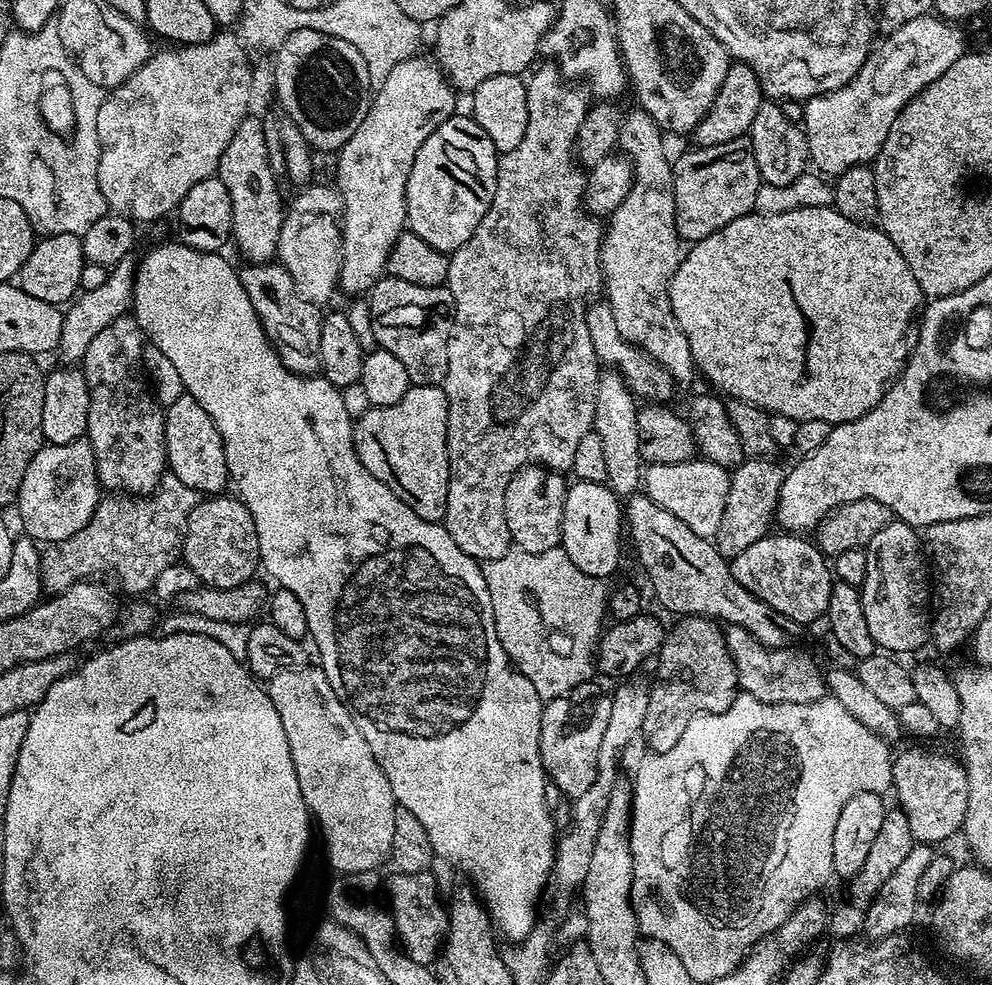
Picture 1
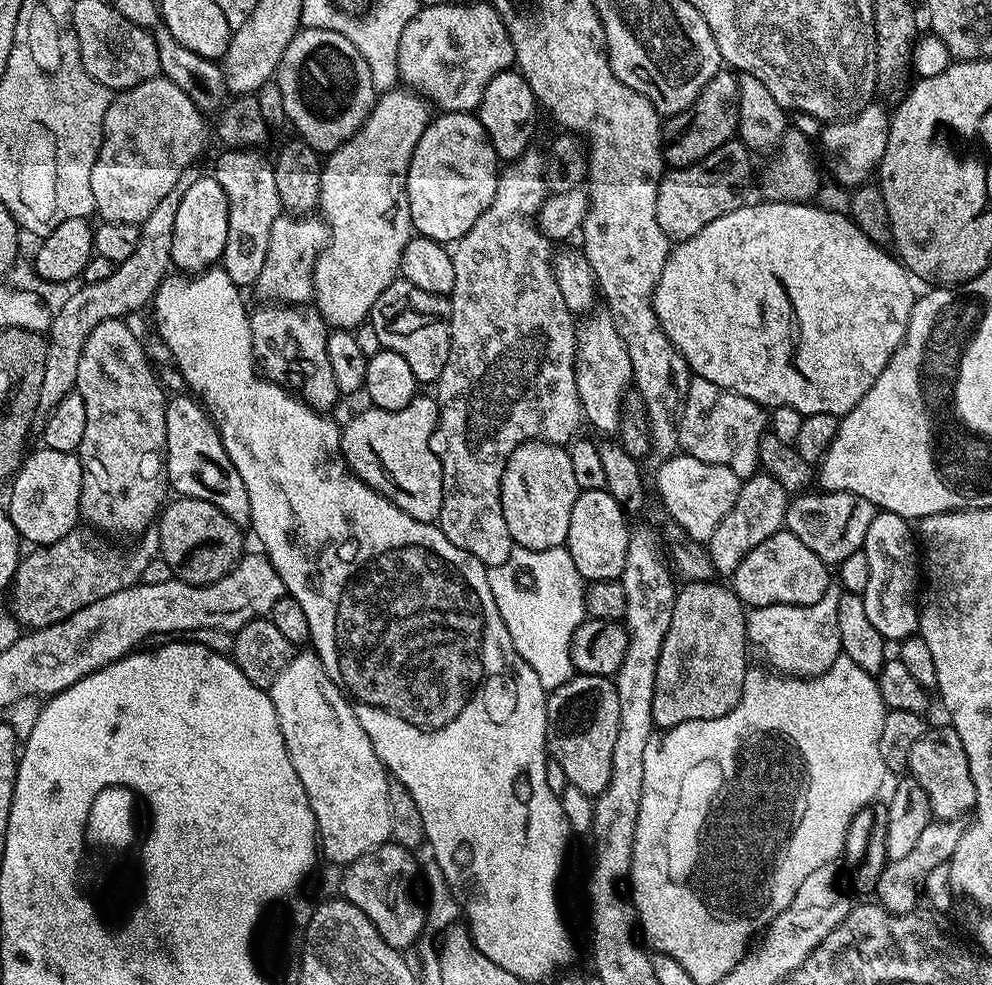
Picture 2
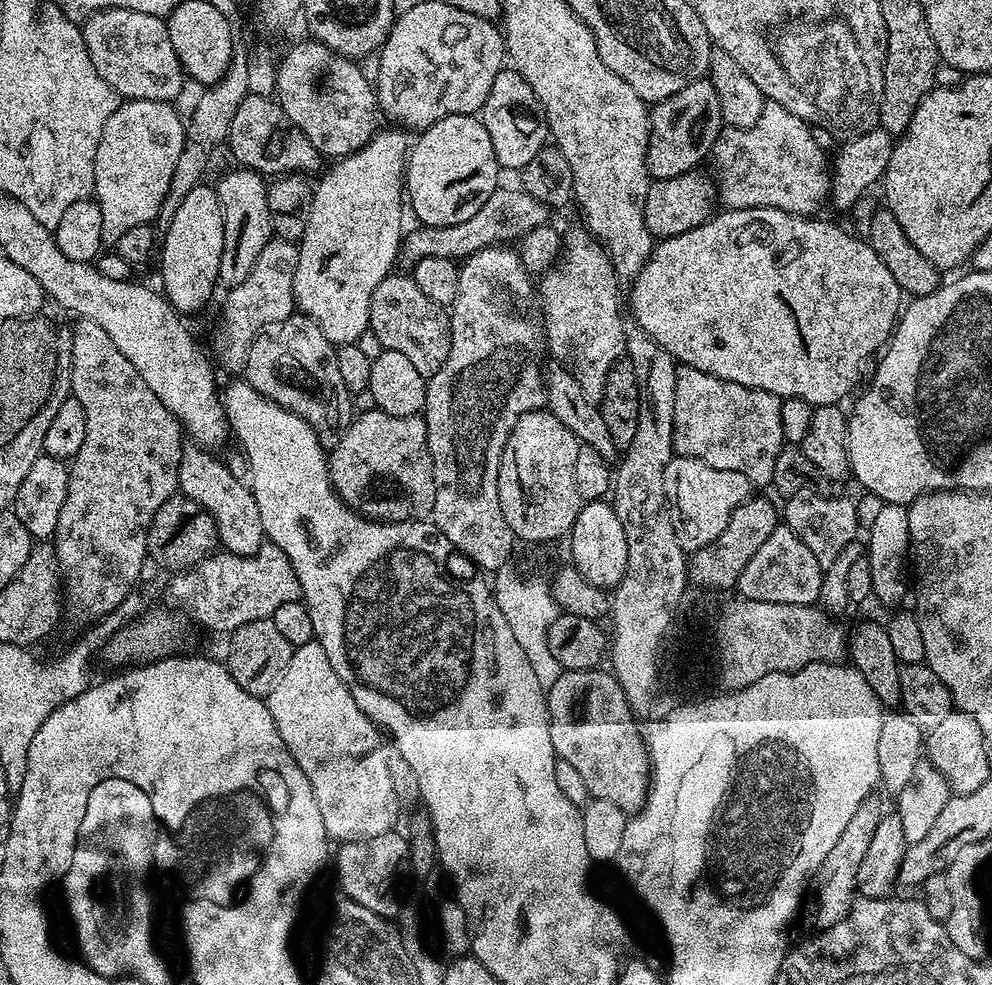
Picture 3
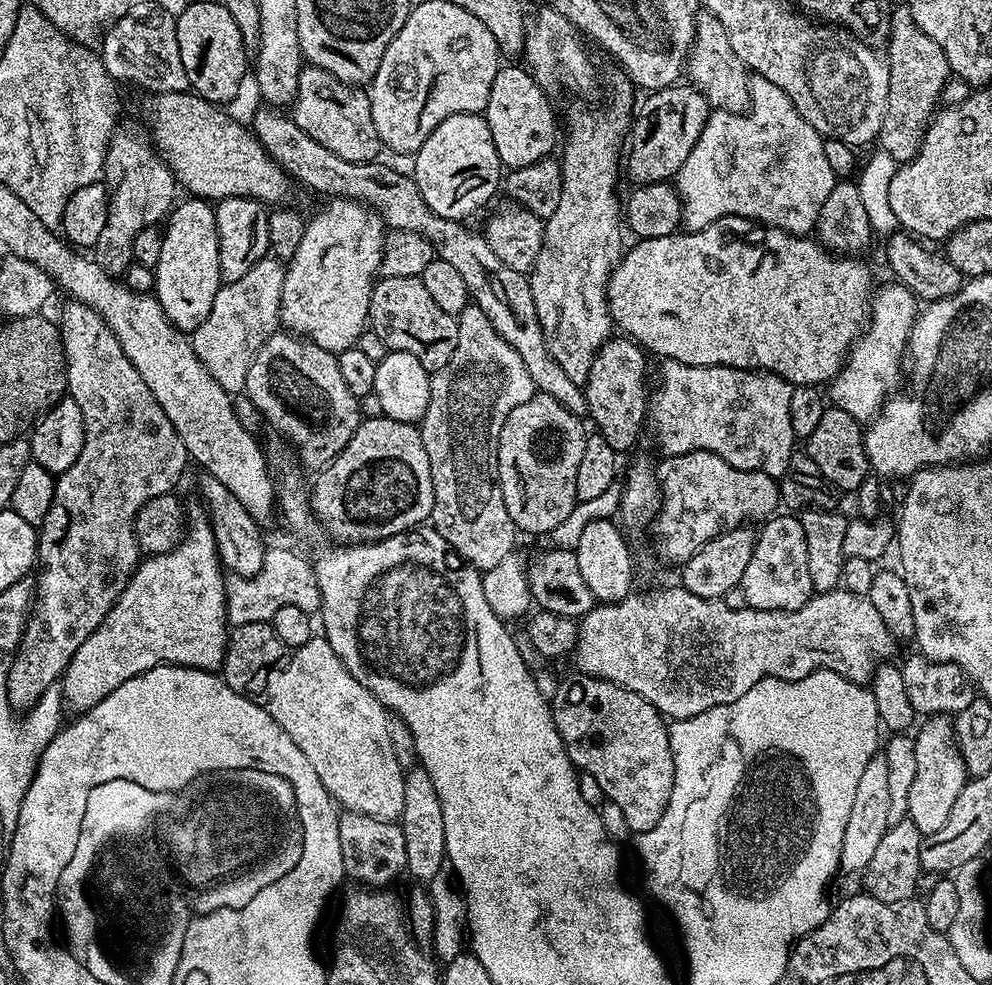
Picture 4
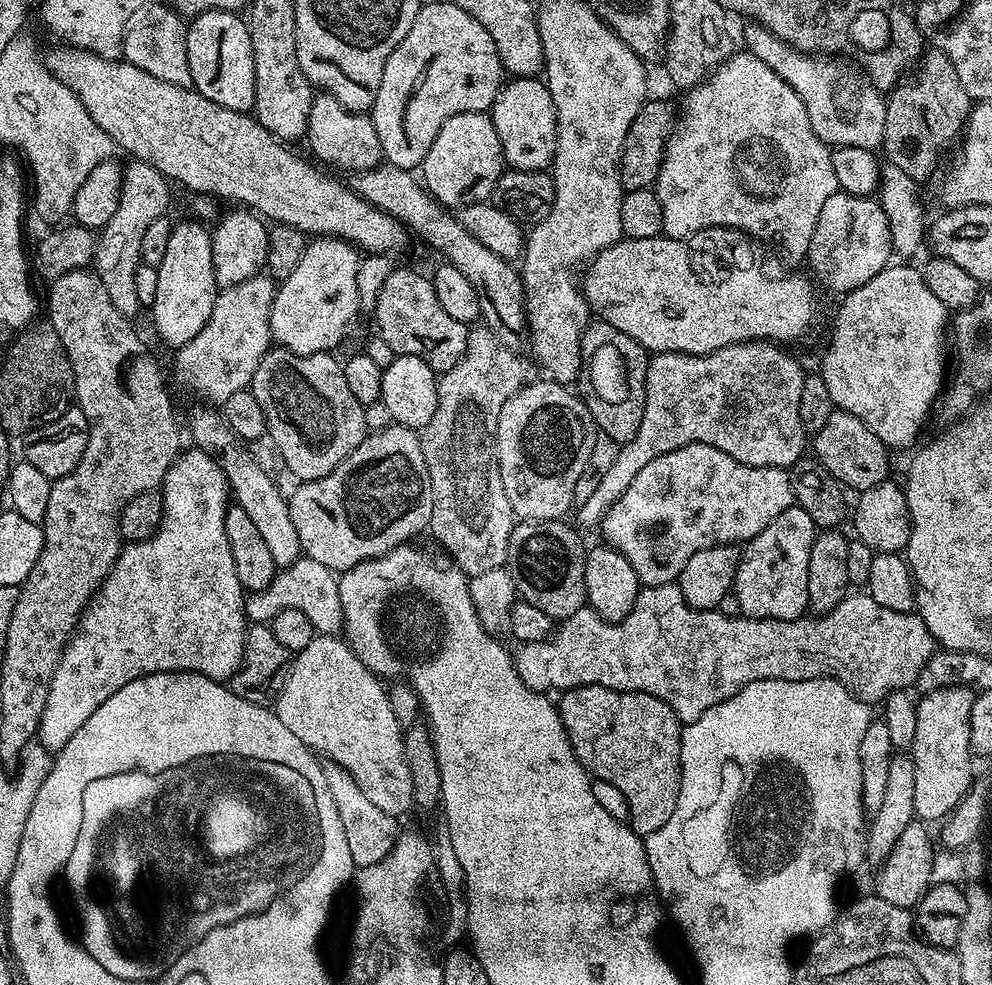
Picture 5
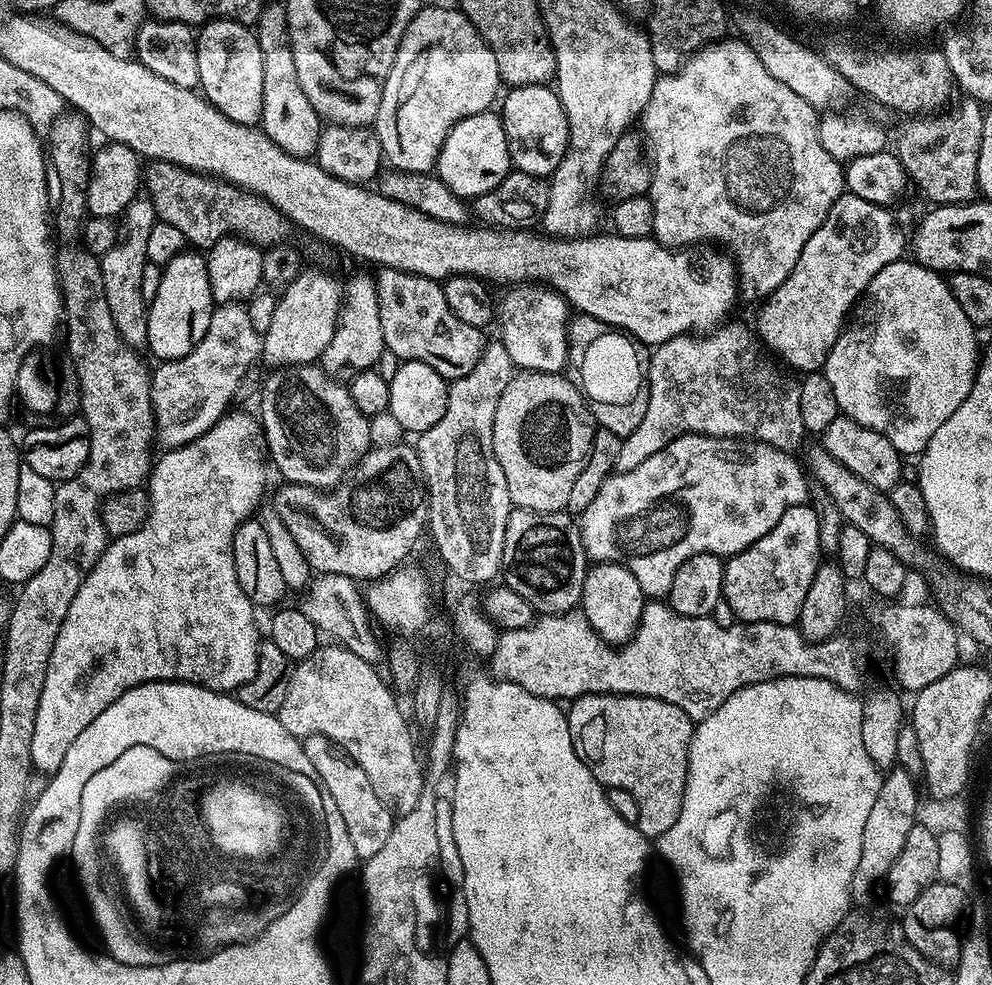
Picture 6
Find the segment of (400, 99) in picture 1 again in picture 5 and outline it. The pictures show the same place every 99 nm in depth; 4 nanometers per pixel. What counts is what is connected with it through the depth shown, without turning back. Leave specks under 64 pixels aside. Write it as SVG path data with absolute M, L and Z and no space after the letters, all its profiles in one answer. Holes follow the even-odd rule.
M331 234L316 238L309 243L307 250L302 254L302 262L290 278L279 281L276 296L272 300L272 312L268 315L272 339L279 347L287 352L299 356L318 354L319 352L332 352L344 340L352 319L362 311L358 298L358 266L361 253L347 240L341 240Z

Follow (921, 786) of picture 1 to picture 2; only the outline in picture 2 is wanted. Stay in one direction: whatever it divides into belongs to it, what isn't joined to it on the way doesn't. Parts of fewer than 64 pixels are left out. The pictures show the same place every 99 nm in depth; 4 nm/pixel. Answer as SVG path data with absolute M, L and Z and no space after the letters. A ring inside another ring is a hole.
M950 726L929 727L914 742L908 755L907 771L930 798L933 817L945 822L954 822L963 812L971 813L976 806L974 778L970 778L970 766L966 762L966 750L962 750L962 738Z

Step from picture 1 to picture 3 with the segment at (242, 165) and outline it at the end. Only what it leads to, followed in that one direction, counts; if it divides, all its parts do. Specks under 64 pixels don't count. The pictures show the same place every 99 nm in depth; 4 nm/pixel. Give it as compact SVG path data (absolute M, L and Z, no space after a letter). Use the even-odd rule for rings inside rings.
M243 166L234 168L233 172L226 173L214 184L216 195L220 198L224 223L219 283L225 289L238 286L238 282L244 281L246 274L254 270L254 262L258 262L258 254L262 254L262 246L266 246L266 242L273 239L273 205L268 198L268 184L265 177L252 168Z

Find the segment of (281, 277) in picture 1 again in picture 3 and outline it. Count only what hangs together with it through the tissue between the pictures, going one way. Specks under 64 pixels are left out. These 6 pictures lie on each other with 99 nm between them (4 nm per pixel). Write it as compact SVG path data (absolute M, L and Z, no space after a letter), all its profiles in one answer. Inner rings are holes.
M293 314L257 334L256 341L248 347L242 376L250 386L254 386L254 390L258 390L258 394L305 420L319 436L320 443L328 446L339 437L342 429L354 416L350 394L344 388L342 373L338 371L336 349L337 345L330 343L313 320L303 314Z

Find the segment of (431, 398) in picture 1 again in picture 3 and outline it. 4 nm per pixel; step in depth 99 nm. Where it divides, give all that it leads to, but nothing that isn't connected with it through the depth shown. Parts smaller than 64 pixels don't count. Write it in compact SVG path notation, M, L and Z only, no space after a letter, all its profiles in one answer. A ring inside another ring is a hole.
M375 410L361 412L341 431L327 453L328 477L340 501L370 520L398 522L431 513L434 502L434 474L423 415L391 416Z

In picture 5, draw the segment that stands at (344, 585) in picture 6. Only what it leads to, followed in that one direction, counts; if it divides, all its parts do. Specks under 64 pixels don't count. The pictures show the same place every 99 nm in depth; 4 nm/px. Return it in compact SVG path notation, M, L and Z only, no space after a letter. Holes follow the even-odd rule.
M301 558L289 568L279 569L266 590L247 593L244 614L252 622L270 622L282 610L302 610L315 626L317 633L334 636L344 631L344 611L340 597L337 573L331 572L322 562Z

